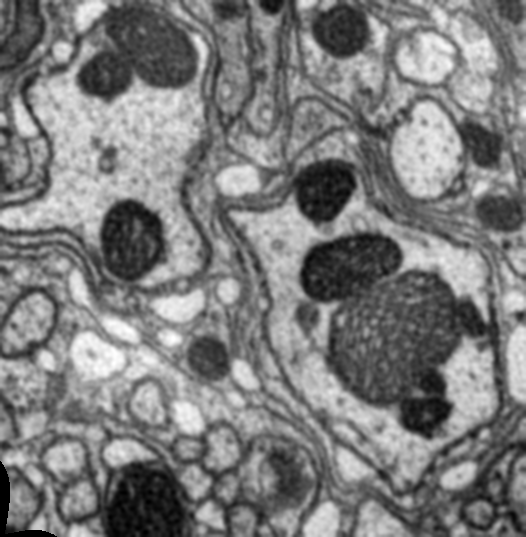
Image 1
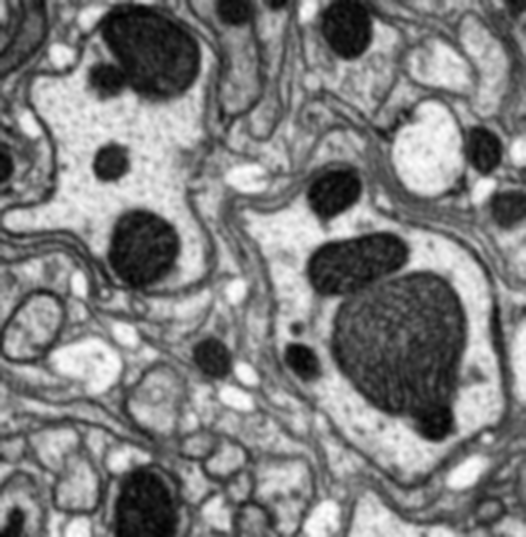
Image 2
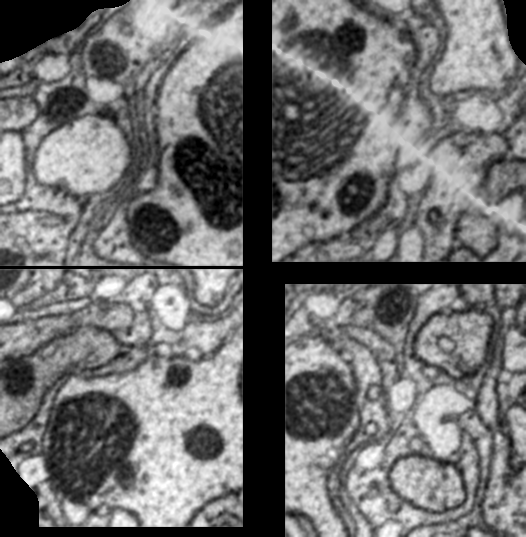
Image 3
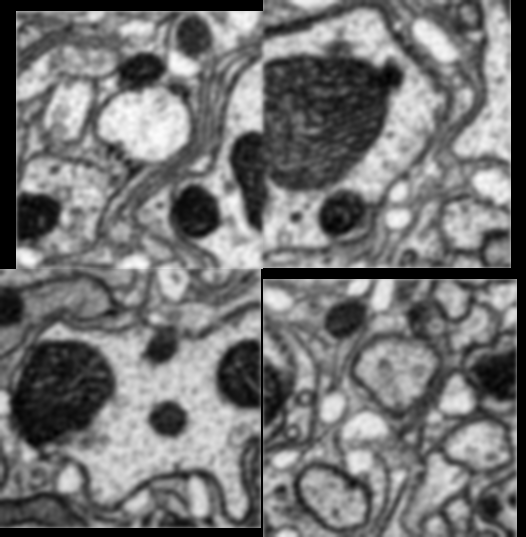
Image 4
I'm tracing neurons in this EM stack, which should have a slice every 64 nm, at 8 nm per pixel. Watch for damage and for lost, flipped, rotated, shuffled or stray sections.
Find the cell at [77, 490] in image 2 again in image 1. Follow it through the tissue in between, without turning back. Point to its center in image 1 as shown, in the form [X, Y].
[80, 502]

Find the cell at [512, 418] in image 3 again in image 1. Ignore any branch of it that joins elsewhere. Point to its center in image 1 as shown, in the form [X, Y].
[66, 461]

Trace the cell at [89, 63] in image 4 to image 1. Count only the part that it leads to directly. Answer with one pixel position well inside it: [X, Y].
[471, 87]

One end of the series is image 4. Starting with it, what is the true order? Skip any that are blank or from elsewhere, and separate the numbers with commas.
4, 3, 2, 1

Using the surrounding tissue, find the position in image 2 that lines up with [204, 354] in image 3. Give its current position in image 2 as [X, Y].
[194, 193]

